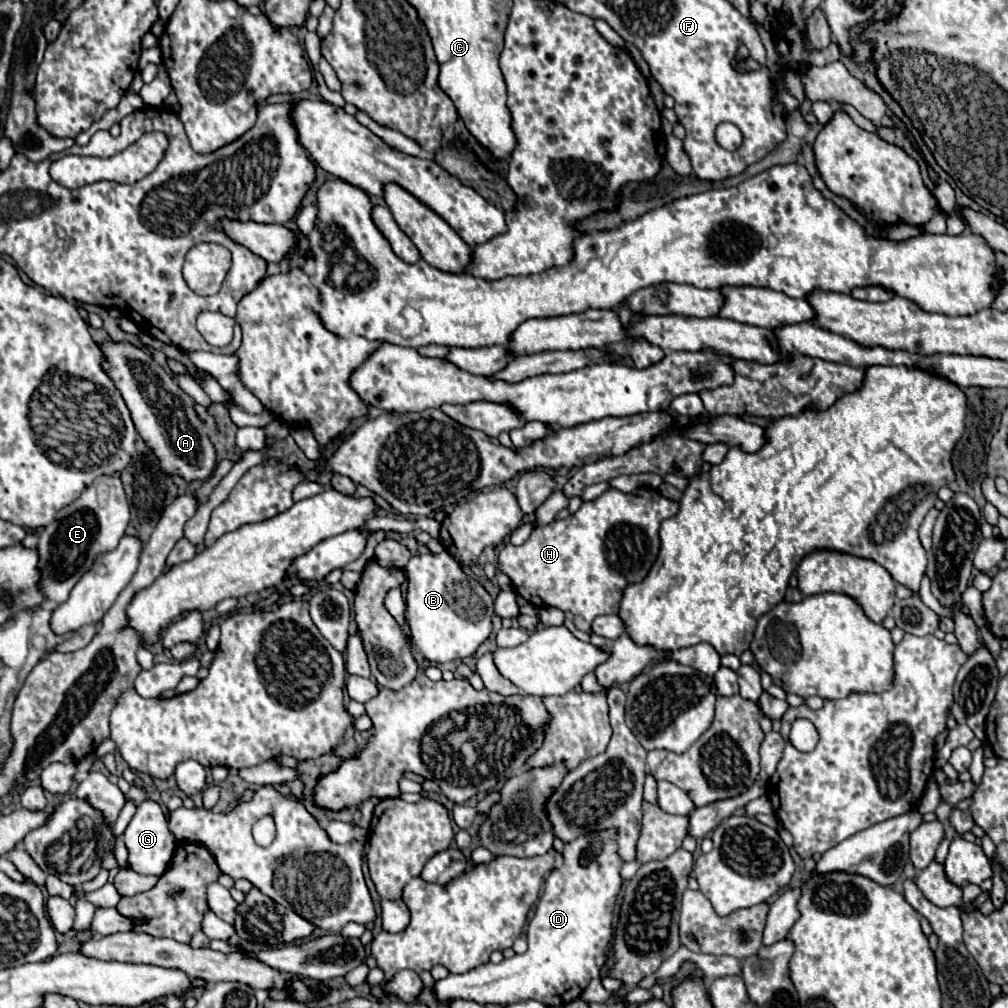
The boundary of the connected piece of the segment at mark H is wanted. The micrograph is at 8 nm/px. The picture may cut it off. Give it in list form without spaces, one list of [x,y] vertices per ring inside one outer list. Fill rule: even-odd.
[[[609,489],[609,491],[605,491],[601,497],[597,497],[595,501],[583,503],[577,513],[573,513],[573,515],[569,515],[569,517],[565,517],[565,519],[555,519],[553,523],[543,525],[543,527],[535,527],[535,529],[531,531],[529,539],[527,539],[523,545],[515,547],[515,545],[507,543],[507,545],[499,551],[499,565],[497,565],[497,567],[499,567],[501,573],[505,573],[505,575],[511,579],[513,589],[515,589],[523,599],[527,599],[531,605],[535,605],[535,607],[545,607],[545,605],[549,605],[549,607],[557,607],[557,609],[561,609],[561,611],[571,611],[571,613],[575,615],[575,627],[577,627],[579,631],[589,633],[589,631],[591,631],[591,621],[593,621],[595,617],[599,617],[599,615],[617,613],[617,611],[619,611],[619,603],[621,603],[621,595],[623,595],[625,587],[627,587],[629,583],[641,583],[641,581],[645,579],[645,575],[651,571],[651,567],[653,567],[653,563],[655,563],[655,559],[657,559],[657,553],[659,553],[659,527],[661,527],[661,521],[673,517],[677,511],[679,511],[679,501],[667,499],[667,497],[659,495],[657,491],[643,491],[643,495],[637,495],[637,493],[623,493],[623,491],[619,491],[619,489]]]

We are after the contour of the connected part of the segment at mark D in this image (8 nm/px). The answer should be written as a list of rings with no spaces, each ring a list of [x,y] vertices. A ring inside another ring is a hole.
[[[593,831],[589,835],[577,837],[573,843],[567,843],[563,849],[565,863],[561,869],[551,871],[545,881],[543,895],[539,899],[537,911],[527,925],[527,941],[529,949],[523,955],[515,955],[511,959],[503,959],[501,963],[485,963],[485,967],[475,967],[467,973],[449,973],[445,979],[435,981],[433,993],[439,1003],[449,1005],[455,999],[471,999],[481,1005],[511,1005],[517,1001],[541,1001],[549,1007],[567,1005],[577,999],[591,979],[599,979],[601,971],[607,963],[613,945],[613,915],[615,901],[621,891],[621,867],[623,859],[617,855],[617,831]]]

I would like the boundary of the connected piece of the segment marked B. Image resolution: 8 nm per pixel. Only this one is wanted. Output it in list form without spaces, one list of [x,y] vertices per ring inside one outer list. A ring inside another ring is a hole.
[[[449,551],[437,555],[415,555],[403,569],[407,573],[407,595],[405,595],[405,619],[411,629],[415,647],[431,663],[449,663],[455,659],[471,657],[479,645],[491,633],[493,599],[475,581],[463,573],[461,565]]]

